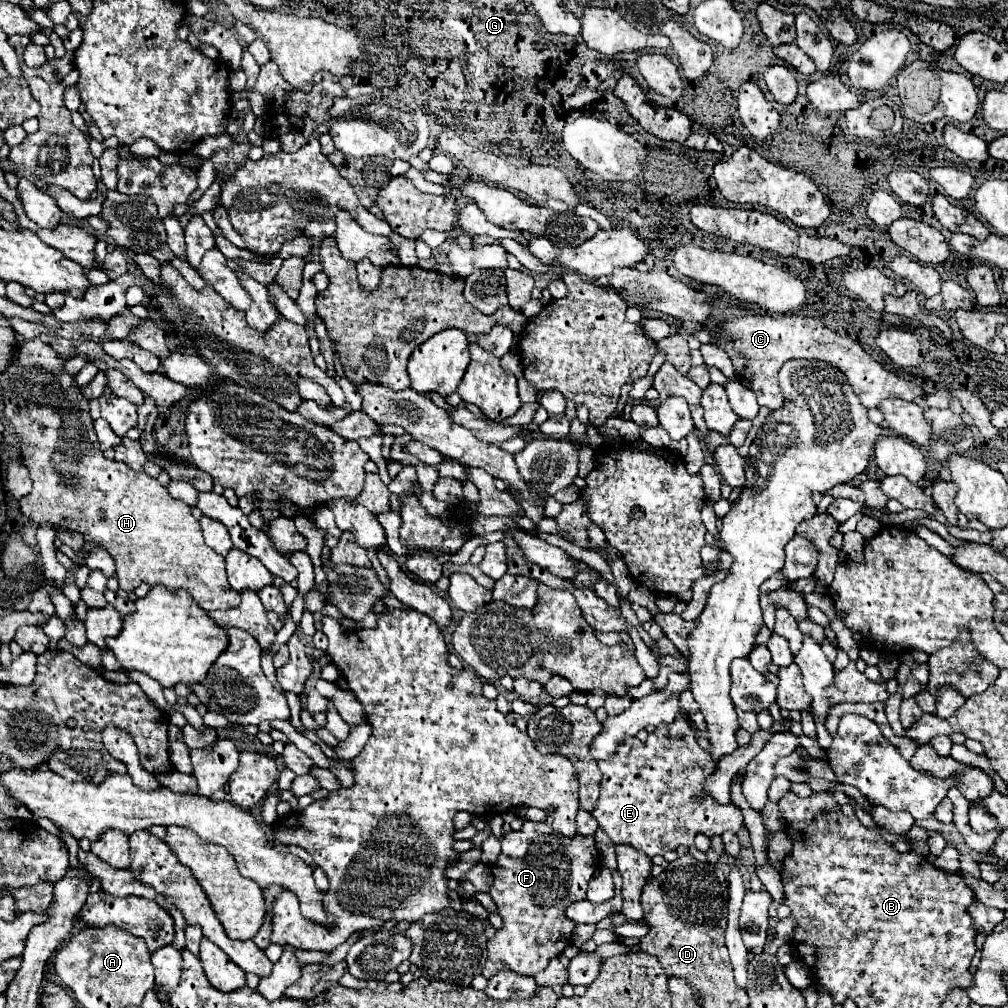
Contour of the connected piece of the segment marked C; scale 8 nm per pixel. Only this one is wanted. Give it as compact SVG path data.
M746 315L740 319L728 321L720 329L734 339L720 341L718 347L722 347L728 353L728 357L732 359L734 373L752 383L752 391L756 393L758 403L766 405L770 411L782 407L782 393L778 389L776 373L788 359L798 359L798 357L828 361L834 367L842 369L842 373L848 377L850 385L854 387L854 393L860 397L860 401L866 409L878 407L878 403L888 397L898 397L904 401L916 401L918 397L924 397L924 389L920 385L886 371L878 361L874 361L862 349L862 345L858 341L840 337L838 333L822 327L822 323L818 319L798 317L798 315L792 315L792 317L790 315L784 315L784 317Z

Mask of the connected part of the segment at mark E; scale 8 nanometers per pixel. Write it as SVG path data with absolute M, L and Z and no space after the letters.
M686 717L658 727L646 743L636 737L624 739L610 759L598 761L598 769L602 773L600 799L592 817L614 843L634 845L650 859L680 845L694 845L698 833L714 837L724 831L738 833L742 827L742 813L734 803L720 805L712 797L694 799L694 793L702 793L702 783L716 771L716 763L698 745Z

